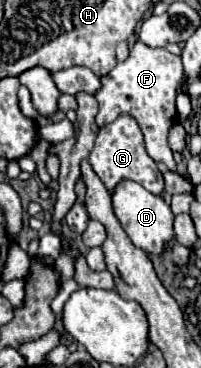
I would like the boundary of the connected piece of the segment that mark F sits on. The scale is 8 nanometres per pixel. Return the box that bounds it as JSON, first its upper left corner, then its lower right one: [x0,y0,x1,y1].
[95,42,181,172]

